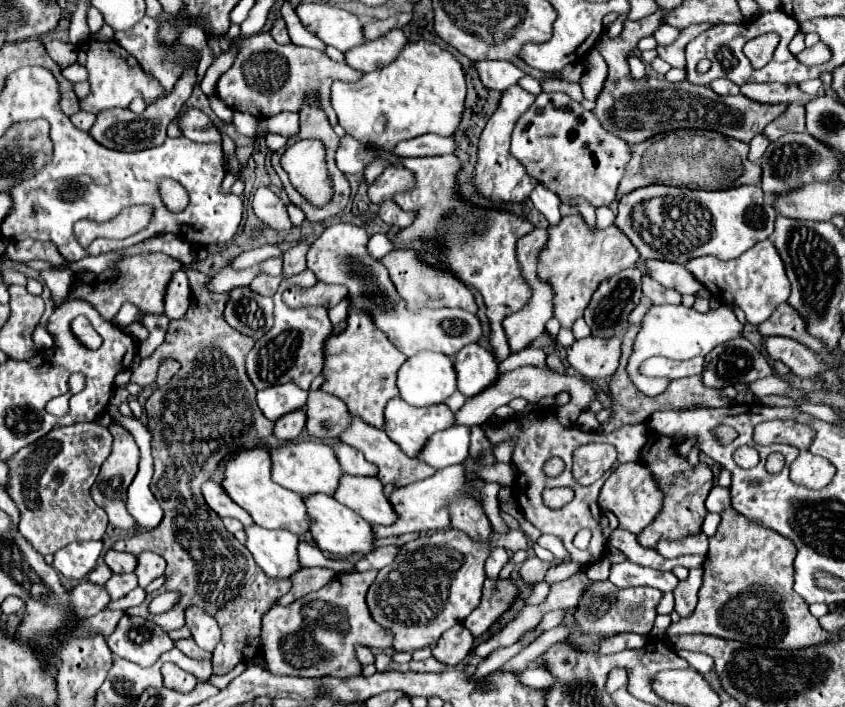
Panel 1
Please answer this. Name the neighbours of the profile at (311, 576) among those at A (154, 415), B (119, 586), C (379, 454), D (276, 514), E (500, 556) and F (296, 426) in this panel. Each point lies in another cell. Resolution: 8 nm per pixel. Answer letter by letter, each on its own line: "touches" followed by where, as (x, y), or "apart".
A: touches (285, 593)
B: apart
C: apart
D: apart
E: apart
F: apart

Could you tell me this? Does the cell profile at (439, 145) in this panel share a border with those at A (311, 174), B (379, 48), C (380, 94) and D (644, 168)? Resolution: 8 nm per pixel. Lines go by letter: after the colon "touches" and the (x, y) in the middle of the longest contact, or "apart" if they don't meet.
A: apart
B: apart
C: touches (422, 134)
D: apart

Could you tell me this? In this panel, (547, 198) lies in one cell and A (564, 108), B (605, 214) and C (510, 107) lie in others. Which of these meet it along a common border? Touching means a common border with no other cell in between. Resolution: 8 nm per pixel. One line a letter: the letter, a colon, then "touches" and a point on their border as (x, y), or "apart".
A: touches (550, 191)
B: apart
C: touches (532, 191)

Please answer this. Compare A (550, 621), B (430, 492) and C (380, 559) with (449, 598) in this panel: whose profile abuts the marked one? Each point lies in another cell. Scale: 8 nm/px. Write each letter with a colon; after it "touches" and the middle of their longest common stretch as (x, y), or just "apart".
A: apart
B: touches (435, 530)
C: touches (391, 560)

